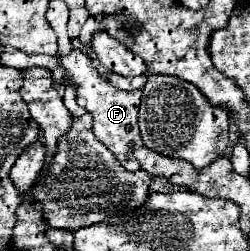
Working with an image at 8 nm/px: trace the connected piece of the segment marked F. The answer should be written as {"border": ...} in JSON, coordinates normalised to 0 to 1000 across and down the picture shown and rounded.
{"border":[[[292,191],[268,223],[228,223],[228,239],[236,239],[236,263],[260,279],[260,311],[236,327],[236,343],[244,351],[268,351],[268,343],[316,351],[316,367],[300,367],[308,414],[324,414],[372,462],[372,526],[388,534],[388,550],[468,622],[468,637],[500,661],[500,677],[548,685],[564,661],[556,661],[556,645],[540,645],[532,606],[572,582],[572,550],[564,550],[556,502],[548,502],[564,359],[492,367],[492,359],[460,351],[428,311],[412,311],[388,287],[364,223],[324,199]]]}

